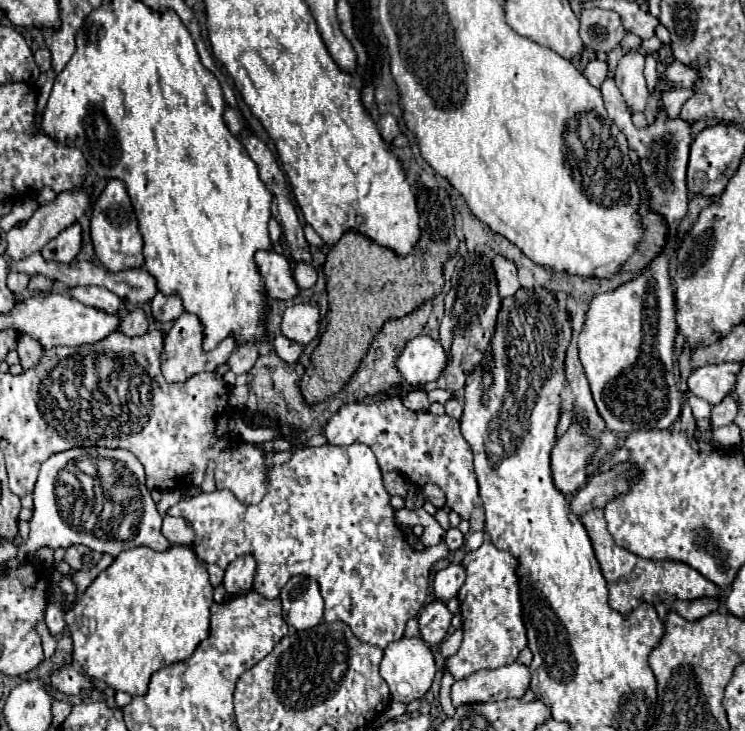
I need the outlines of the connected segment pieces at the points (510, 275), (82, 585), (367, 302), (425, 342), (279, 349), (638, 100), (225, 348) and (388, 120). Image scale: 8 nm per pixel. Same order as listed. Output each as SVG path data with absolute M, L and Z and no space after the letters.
M496 255L496 257L492 259L492 265L494 265L496 279L498 279L500 297L510 297L510 295L514 295L514 293L520 289L516 265L514 265L512 261L504 259L502 255Z
M102 555L102 559L100 559L92 569L88 569L88 571L74 571L70 577L72 577L74 585L76 585L76 591L78 591L78 593L84 593L86 587L88 587L106 567L112 565L112 561L114 561L112 555Z
M416 185L416 203L420 211L420 239L414 245L412 253L400 257L392 253L388 247L376 245L372 239L364 237L358 231L348 231L342 235L342 239L328 249L328 257L324 263L324 277L326 277L326 291L328 291L328 323L326 329L320 335L320 343L310 355L310 365L306 367L302 379L300 379L300 389L306 399L306 403L314 405L330 395L336 395L352 377L352 373L358 369L362 357L366 355L374 335L378 329L384 325L384 321L394 319L394 317L404 317L412 309L420 307L424 301L436 297L442 287L444 287L444 277L442 277L442 265L448 257L452 257L458 249L458 239L454 235L454 217L452 217L452 203L450 195L446 189L426 189L422 185Z
M418 335L406 341L406 347L396 359L396 369L412 387L422 387L436 381L446 367L446 353L430 335Z
M276 335L276 337L274 337L274 349L276 349L276 353L280 355L280 359L284 359L284 361L288 361L288 363L298 361L300 355L302 355L302 345L286 339L284 335Z
M628 51L616 65L614 79L620 87L630 111L644 111L648 101L648 87L644 79L644 59L642 51Z
M182 313L176 323L170 327L166 343L164 343L164 353L162 353L162 373L168 381L186 381L190 375L194 373L202 373L202 371L214 371L218 365L226 363L228 357L232 355L232 351L236 349L236 341L234 337L226 337L216 349L204 353L202 349L202 341L204 341L204 329L200 325L200 319L194 313Z
M382 115L380 123L378 123L378 129L380 129L380 135L384 137L386 143L390 143L390 141L400 133L400 129L398 129L398 121L396 121L394 115Z

